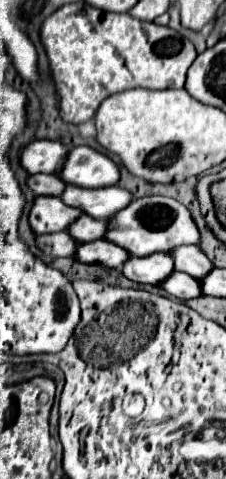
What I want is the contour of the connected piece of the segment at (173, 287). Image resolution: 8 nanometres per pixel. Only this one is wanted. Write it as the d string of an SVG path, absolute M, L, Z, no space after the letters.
M172 273L160 287L166 291L166 293L170 293L170 295L174 295L174 297L178 297L178 299L182 299L182 301L188 301L188 299L194 299L194 297L202 297L204 293L202 293L202 285L198 285L198 281L200 279L196 279L196 277L190 277L188 273Z

